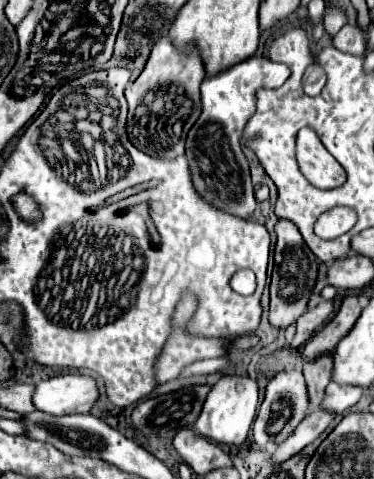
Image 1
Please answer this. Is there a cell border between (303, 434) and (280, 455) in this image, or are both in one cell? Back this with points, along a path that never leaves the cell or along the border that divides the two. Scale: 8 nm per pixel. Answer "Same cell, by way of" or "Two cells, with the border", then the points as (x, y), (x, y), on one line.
Same cell, by way of (291, 443)

